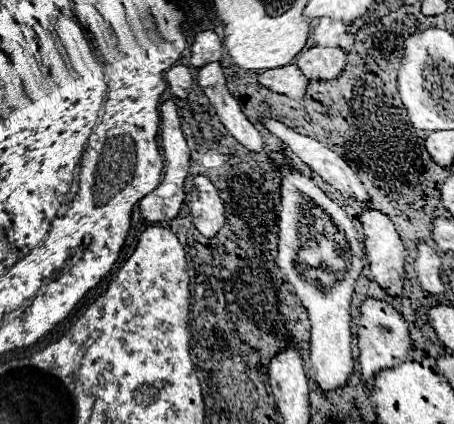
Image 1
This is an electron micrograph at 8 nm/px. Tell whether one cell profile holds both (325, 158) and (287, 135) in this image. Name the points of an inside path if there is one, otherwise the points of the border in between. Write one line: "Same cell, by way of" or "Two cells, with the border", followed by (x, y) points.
Same cell, by way of (306, 145)

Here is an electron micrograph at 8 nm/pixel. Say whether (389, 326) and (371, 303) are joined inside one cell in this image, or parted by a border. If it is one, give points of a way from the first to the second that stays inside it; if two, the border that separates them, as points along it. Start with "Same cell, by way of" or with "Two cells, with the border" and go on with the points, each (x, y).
Same cell, by way of (384, 320)

